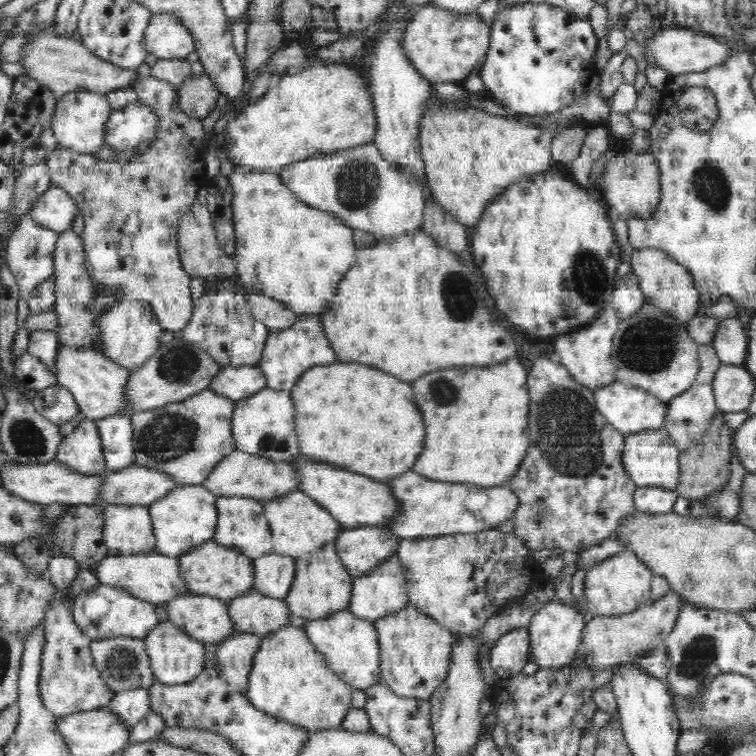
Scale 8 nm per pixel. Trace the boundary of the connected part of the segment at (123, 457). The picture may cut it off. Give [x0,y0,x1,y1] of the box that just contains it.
[98,415,135,471]

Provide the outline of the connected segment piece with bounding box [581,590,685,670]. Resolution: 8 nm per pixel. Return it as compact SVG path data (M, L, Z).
M670 590L662 594L656 602L652 601L632 613L592 617L588 626L584 626L584 640L581 644L582 660L588 663L588 667L592 670L604 670L608 666L640 659L646 652L666 643L684 602L684 598L678 591Z

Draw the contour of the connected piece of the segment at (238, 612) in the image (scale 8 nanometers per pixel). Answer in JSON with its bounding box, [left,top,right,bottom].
[228,590,292,638]

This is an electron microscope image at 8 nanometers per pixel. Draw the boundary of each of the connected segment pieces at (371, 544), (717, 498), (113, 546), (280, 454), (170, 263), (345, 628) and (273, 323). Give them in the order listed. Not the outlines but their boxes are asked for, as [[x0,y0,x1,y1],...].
[[332,525,401,577],[702,448,747,521],[103,505,155,556],[232,386,299,462],[46,76,210,333],[306,609,380,690],[246,293,300,332]]

